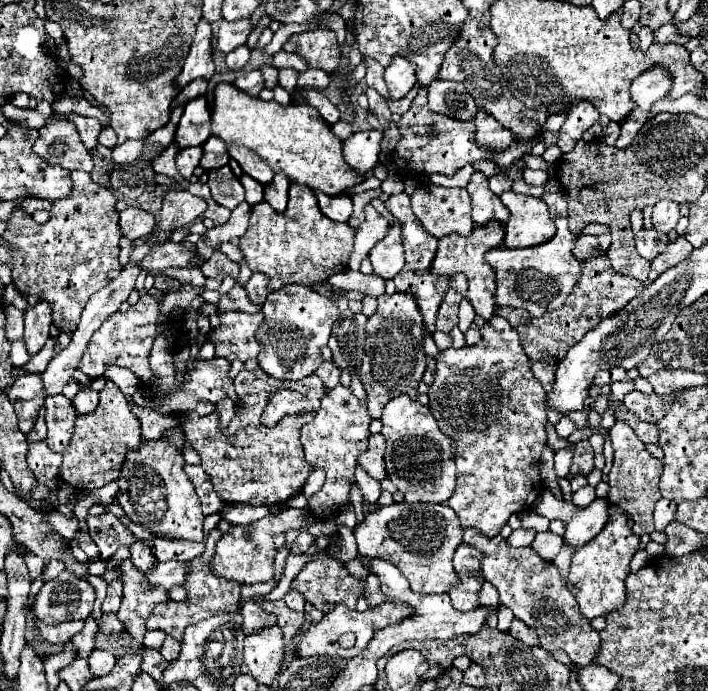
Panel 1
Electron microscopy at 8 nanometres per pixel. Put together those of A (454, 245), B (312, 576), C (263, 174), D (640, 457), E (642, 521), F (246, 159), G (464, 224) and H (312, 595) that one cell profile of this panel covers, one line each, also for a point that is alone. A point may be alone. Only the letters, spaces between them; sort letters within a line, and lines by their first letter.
A
B H
C F
D E
G

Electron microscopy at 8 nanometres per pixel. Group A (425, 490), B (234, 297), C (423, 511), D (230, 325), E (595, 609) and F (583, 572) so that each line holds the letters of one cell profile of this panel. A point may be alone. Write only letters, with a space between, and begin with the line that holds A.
A
B
C
D
E F

